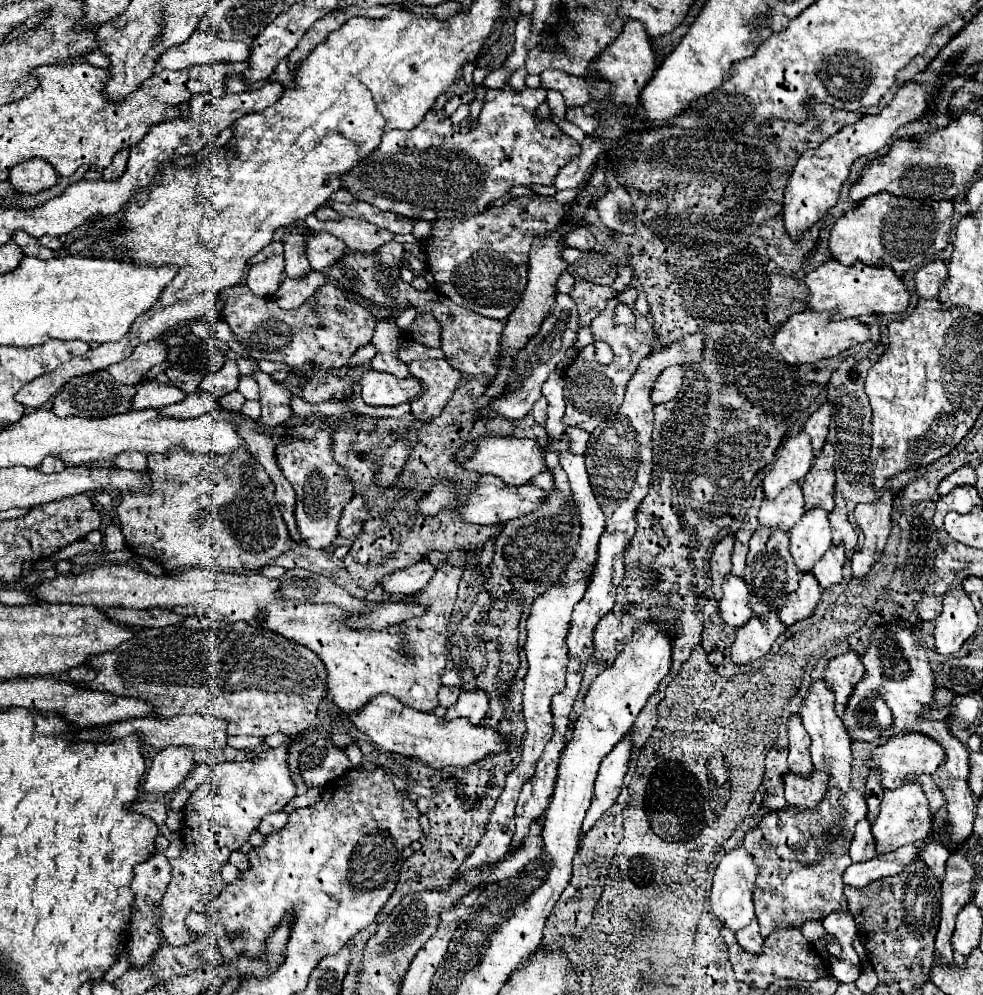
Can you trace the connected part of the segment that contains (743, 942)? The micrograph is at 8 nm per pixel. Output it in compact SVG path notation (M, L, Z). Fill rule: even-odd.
M754 918L746 928L740 928L740 930L736 932L736 938L738 938L738 944L740 944L742 948L746 948L748 952L752 952L752 954L760 952L764 938L762 938L760 932L758 932L758 920Z

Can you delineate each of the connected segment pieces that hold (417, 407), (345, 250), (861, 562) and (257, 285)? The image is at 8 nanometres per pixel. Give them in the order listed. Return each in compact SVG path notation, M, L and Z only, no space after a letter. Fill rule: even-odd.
M412 360L408 362L408 372L424 382L424 394L412 402L412 414L422 422L430 422L442 412L462 374L446 360Z
M308 232L308 242L306 242L306 256L312 268L316 270L326 270L330 268L336 260L342 256L350 254L352 250L336 236L328 232Z
M886 492L874 504L858 504L854 510L856 524L864 534L864 546L852 554L852 576L862 580L870 568L880 560L888 536L890 536L890 514L892 514L892 494Z
M272 256L266 262L250 266L246 284L256 296L274 296L284 272L284 256Z

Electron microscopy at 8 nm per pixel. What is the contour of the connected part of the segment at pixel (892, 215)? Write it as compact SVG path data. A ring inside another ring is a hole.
M888 192L876 194L836 220L830 234L830 252L844 266L854 262L868 266L890 264L896 274L904 274L906 270L932 260L948 246L952 214L952 202L910 200Z

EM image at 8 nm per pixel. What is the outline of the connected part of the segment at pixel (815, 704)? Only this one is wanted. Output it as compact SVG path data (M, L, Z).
M816 680L810 686L810 694L804 700L804 708L802 708L802 724L806 728L806 732L812 738L810 744L810 758L816 770L820 772L828 772L828 784L826 784L826 792L832 788L840 788L842 792L850 790L850 762L852 762L852 750L850 750L850 738L846 734L846 728L842 724L842 720L836 716L834 712L834 696L826 686L826 680Z

